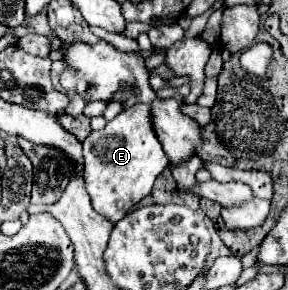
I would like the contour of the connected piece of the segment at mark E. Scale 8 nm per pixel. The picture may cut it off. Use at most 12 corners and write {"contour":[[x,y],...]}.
{"contour":[[136,103],[84,139],[92,207],[118,223],[170,165]]}

